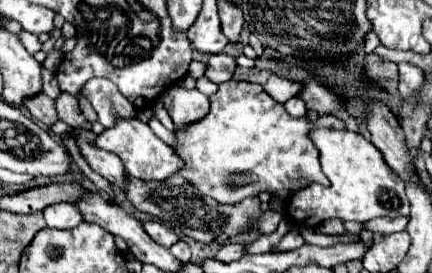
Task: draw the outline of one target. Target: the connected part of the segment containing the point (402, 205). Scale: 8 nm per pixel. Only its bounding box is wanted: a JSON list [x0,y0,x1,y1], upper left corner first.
[286,127,410,227]

